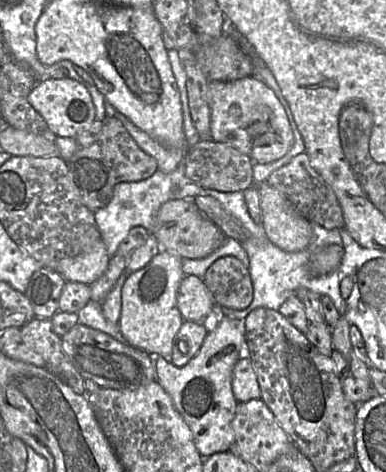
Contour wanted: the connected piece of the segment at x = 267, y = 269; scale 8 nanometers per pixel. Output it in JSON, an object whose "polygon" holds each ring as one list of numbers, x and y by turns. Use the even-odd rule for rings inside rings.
{"polygon":[[211,190,209,192,206,192,205,195,201,196,211,196,217,199,222,207,230,213,233,217,236,218,236,220,242,225,244,230,247,233,246,239,241,242,241,246,246,251,248,258,249,258,249,274,251,277,252,285,253,285,253,300,250,303,250,305,242,310,235,310,230,308,221,308,222,312,224,313,225,317,238,319,238,320,244,320,253,310,258,308,268,308,272,310,279,311,282,304,292,295,296,295,297,291,299,289,311,289,311,285,322,285,324,283,321,283,322,280,325,280,327,278,330,278,331,276,335,275,339,272,339,266,333,270,332,272,321,275,321,276,312,276,308,272,308,262,312,255,318,251,319,249,329,246,329,245,338,245,342,246,342,236,340,234,340,229,327,229,324,228,321,225,318,225,317,223,311,223,311,229,312,229,312,239,309,246,300,251,300,252,286,252,275,246,266,236,266,233,262,227,262,225,255,223,247,209,247,205,245,203,243,192,219,192,215,190]]}

